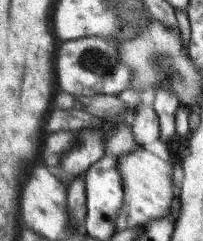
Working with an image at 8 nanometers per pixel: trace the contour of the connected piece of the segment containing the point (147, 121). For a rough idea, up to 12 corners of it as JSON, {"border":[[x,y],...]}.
{"border":[[140,104],[132,132],[142,147],[172,159],[154,104]]}

